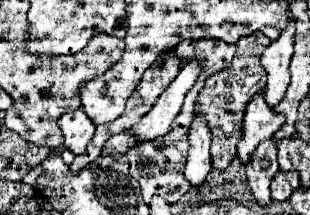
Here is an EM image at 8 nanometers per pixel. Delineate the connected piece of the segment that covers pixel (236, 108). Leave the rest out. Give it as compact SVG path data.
M256 32L254 36L244 36L236 44L236 56L232 60L232 66L226 68L224 72L216 72L210 76L196 100L194 114L204 116L210 132L212 132L212 166L216 170L226 170L230 162L236 156L236 144L242 136L242 118L246 104L252 100L254 94L262 94L266 88L266 72L260 66L260 56L264 48L270 44L270 38L264 36L262 32Z

